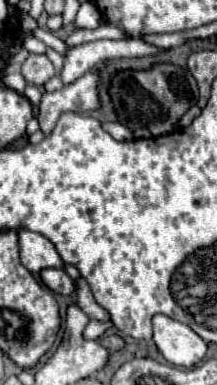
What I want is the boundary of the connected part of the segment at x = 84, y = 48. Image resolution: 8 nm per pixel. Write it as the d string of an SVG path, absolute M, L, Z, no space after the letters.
M37 27L34 37L44 41L52 49L59 52L64 59L63 83L73 83L77 77L87 73L89 69L97 67L99 63L107 59L119 59L119 57L147 57L163 53L161 47L155 47L143 39L121 39L121 41L94 41L83 43L75 47L68 47L65 41L59 39L51 31Z

